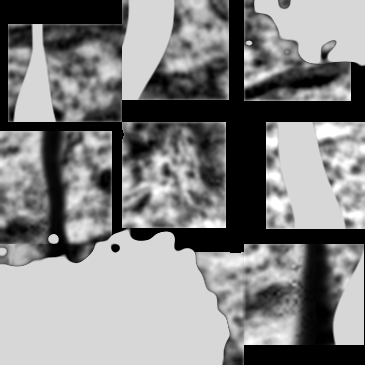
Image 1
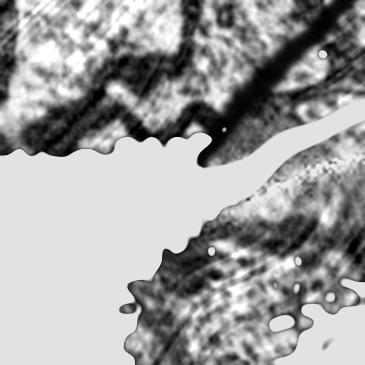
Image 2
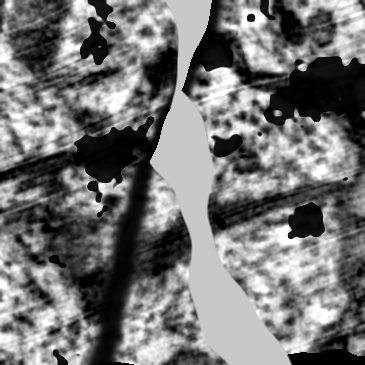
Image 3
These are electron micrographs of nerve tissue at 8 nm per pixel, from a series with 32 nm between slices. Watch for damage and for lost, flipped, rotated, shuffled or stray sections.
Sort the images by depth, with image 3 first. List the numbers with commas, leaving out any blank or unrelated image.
3, 1, 2

